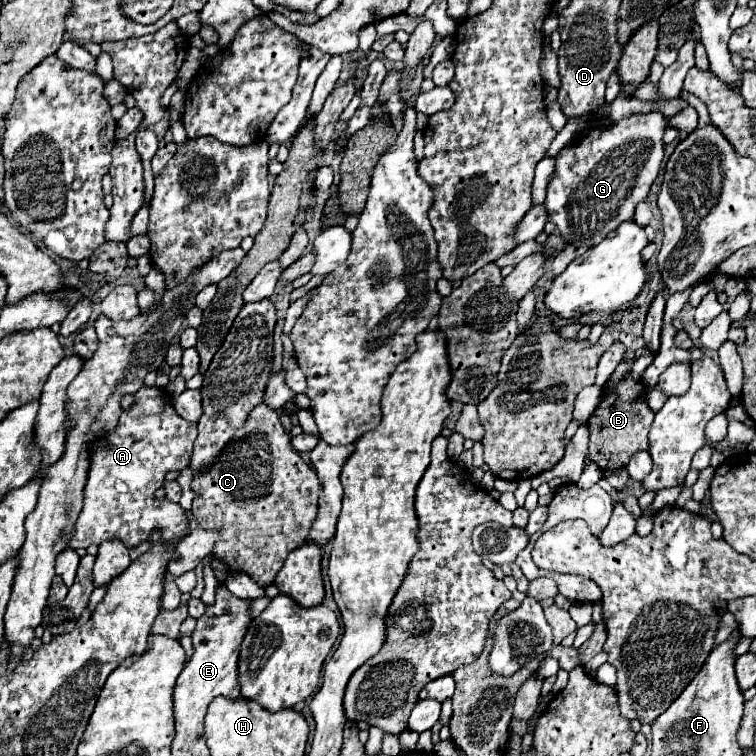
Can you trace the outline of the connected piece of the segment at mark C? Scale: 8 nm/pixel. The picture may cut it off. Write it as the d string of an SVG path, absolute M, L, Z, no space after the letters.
M261 403L251 411L247 423L227 443L219 461L207 473L195 475L193 493L195 499L191 511L197 523L205 529L221 529L221 539L215 543L213 555L227 561L229 565L235 565L259 585L269 585L283 567L285 557L309 535L309 527L317 515L319 479L317 473L293 449L291 437L285 433L279 421L279 413Z

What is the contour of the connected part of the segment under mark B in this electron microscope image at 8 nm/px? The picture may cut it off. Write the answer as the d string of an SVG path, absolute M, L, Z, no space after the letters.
M629 375L619 381L615 387L607 389L603 393L603 399L591 419L587 421L591 437L589 437L589 457L595 461L603 471L607 469L621 469L629 463L629 459L637 453L649 447L649 429L653 423L653 413L645 403L643 383L633 381Z

